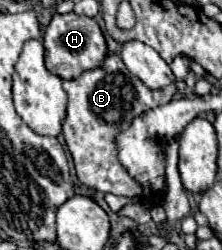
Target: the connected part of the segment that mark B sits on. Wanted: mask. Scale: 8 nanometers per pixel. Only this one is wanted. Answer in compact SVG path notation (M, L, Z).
M108 55L104 59L104 67L84 71L78 79L64 81L64 91L68 93L68 113L62 135L68 151L72 153L74 169L80 183L102 193L138 197L142 203L150 203L152 199L154 203L158 195L146 193L146 189L142 189L142 185L138 185L134 177L126 173L126 169L122 169L114 137L118 137L122 129L128 129L130 121L146 113L146 109L154 109L158 105L168 103L178 93L176 83L158 91L148 89L146 85L142 85L142 81L138 81L138 77L134 77L126 69L126 65L122 65L122 59L118 55Z

